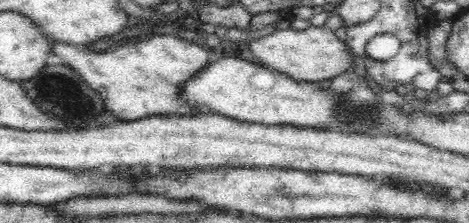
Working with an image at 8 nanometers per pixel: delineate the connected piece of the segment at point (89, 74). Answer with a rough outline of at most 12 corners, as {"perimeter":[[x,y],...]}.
{"perimeter":[[168,34],[106,52],[52,41],[122,121],[194,114],[180,86],[210,62]]}

